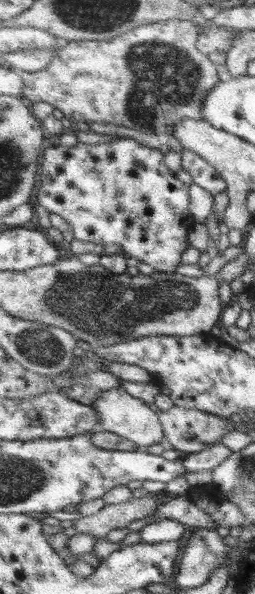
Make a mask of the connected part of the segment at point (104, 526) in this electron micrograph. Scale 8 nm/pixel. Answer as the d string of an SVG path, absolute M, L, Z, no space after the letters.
M149 493L145 497L133 497L123 503L105 504L98 513L76 519L76 530L81 533L93 533L95 537L105 540L109 532L117 528L129 528L133 522L153 514L159 508L162 497Z

